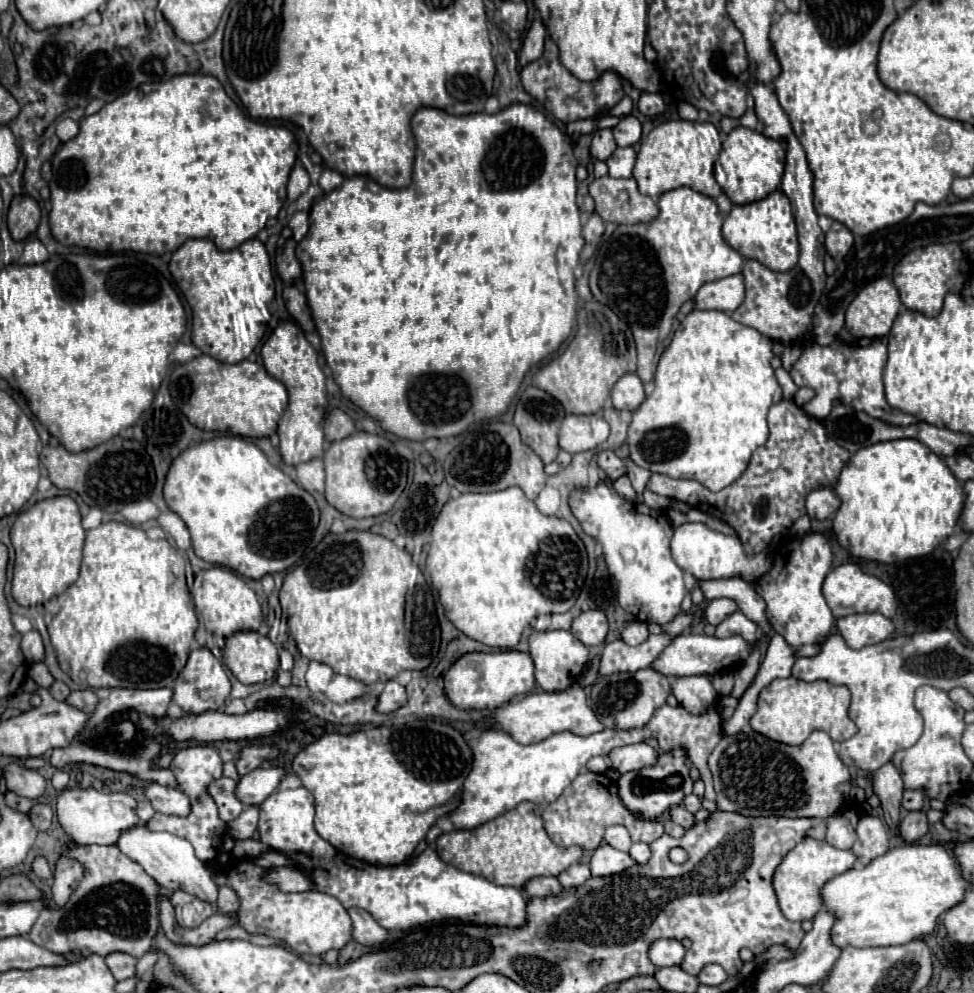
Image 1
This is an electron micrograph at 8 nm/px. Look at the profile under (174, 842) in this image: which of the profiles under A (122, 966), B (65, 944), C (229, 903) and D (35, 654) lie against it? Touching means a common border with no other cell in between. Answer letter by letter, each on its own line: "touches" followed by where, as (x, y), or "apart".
A: apart
B: touches (140, 866)
C: touches (217, 898)
D: apart

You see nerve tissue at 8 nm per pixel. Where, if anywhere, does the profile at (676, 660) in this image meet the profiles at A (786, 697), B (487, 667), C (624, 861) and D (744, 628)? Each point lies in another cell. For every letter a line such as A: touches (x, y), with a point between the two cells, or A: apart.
A: apart
B: apart
C: apart
D: touches (737, 634)

